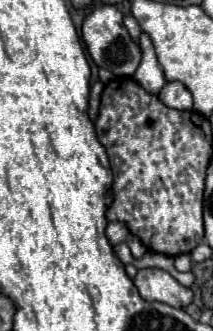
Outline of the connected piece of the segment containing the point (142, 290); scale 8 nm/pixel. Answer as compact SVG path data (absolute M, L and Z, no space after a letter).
M143 268L137 272L133 282L141 298L147 302L163 302L175 308L185 308L193 298L189 288L181 286L169 272L161 268Z

